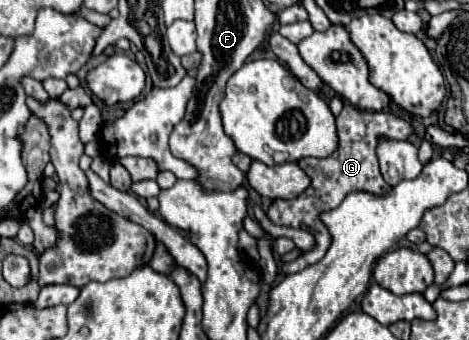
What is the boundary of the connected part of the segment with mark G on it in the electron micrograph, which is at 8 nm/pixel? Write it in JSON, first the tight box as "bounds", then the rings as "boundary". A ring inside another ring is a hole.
{"bounds":[267,104,413,274],"boundary":[[[345,104],[343,112],[337,116],[337,130],[339,130],[339,148],[327,156],[327,158],[301,158],[297,164],[301,166],[301,170],[311,178],[311,186],[299,194],[297,198],[291,200],[273,200],[273,204],[267,210],[267,216],[273,224],[279,226],[291,226],[291,228],[303,228],[317,233],[317,249],[302,253],[296,260],[290,263],[284,263],[282,271],[285,274],[293,274],[305,269],[311,264],[317,263],[327,252],[329,244],[331,244],[331,236],[325,228],[325,224],[321,224],[319,214],[333,210],[341,204],[341,200],[349,194],[349,192],[371,192],[377,196],[385,196],[391,186],[383,180],[381,172],[379,172],[379,162],[377,162],[377,138],[381,134],[395,138],[395,140],[407,140],[413,132],[413,126],[409,120],[403,120],[395,114],[389,112],[365,112],[359,110],[351,104]],[[307,222],[315,222],[317,230],[307,228]]]}

